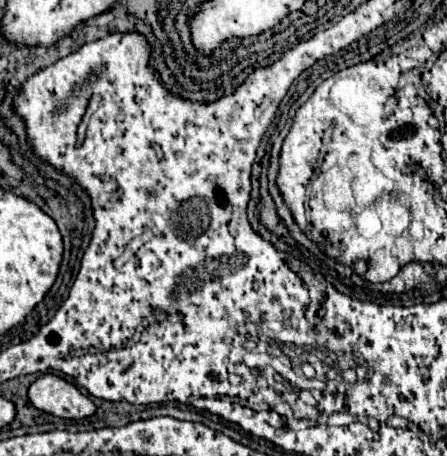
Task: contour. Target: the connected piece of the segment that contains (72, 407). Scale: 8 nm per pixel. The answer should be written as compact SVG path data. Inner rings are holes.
M56 375L38 377L28 389L28 399L36 409L62 419L84 419L96 411L86 395Z

